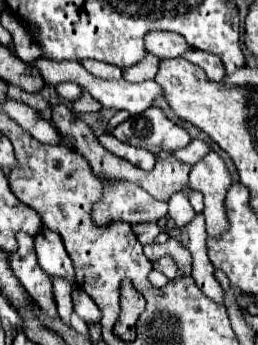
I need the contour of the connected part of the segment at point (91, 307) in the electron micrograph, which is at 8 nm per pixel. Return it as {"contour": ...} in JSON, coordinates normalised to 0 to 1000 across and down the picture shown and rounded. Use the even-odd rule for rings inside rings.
{"contour":[[[291,835],[279,843],[279,867],[291,904],[333,933],[333,939],[388,933],[391,904],[341,852],[306,835]]]}

